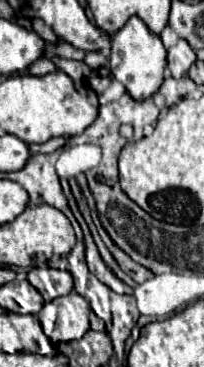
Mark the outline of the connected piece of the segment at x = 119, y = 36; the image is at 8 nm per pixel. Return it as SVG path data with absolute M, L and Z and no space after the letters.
M131 16L129 22L113 36L111 40L111 56L109 56L109 72L115 80L119 80L133 100L141 102L149 98L163 82L163 70L167 66L167 50L161 44L161 38L145 26L145 22L137 16Z

